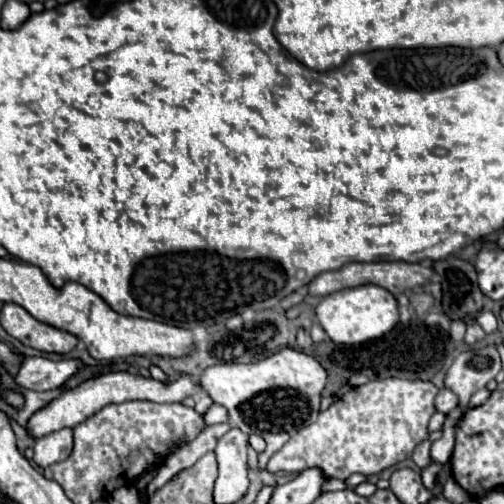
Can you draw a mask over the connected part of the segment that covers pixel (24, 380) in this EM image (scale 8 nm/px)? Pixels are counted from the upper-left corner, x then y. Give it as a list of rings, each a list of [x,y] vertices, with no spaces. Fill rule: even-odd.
[[[27,357],[21,365],[19,375],[15,377],[17,385],[33,391],[49,391],[61,387],[71,379],[83,363],[79,359],[61,359],[51,361],[45,357]]]

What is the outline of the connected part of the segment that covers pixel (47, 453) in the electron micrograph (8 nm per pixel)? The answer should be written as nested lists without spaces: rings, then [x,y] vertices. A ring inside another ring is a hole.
[[[59,429],[37,439],[33,451],[33,461],[43,469],[53,463],[65,461],[65,457],[69,457],[69,453],[73,451],[73,429]]]

